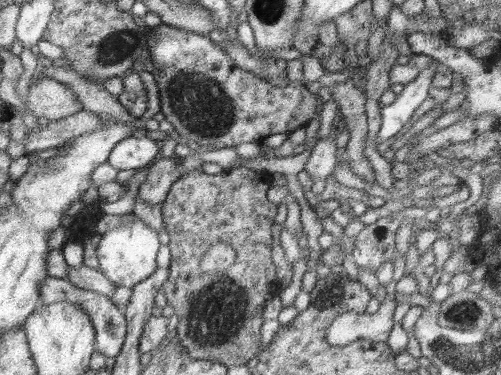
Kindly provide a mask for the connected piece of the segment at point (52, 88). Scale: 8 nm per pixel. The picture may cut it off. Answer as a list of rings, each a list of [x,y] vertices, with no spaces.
[[[46,77],[37,82],[31,80],[26,106],[34,117],[45,118],[46,122],[62,120],[83,110],[71,88]]]

